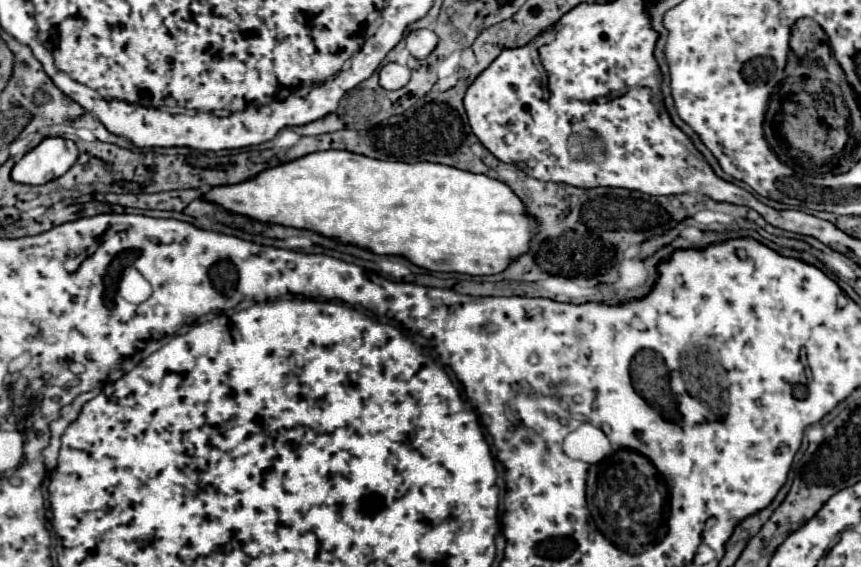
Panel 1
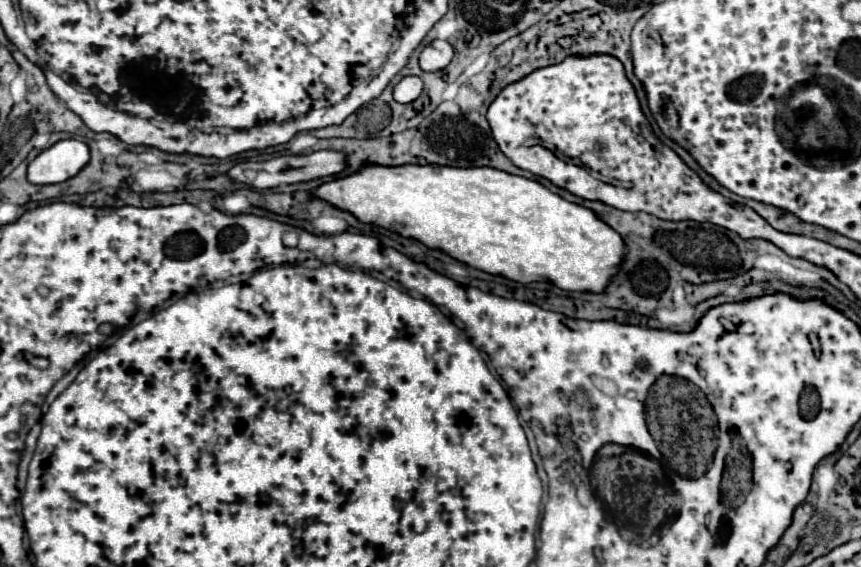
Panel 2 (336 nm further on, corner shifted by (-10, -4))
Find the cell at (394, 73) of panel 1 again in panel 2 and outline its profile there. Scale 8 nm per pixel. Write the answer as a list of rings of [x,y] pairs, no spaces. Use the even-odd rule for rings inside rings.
[[[404,76],[396,86],[394,86],[394,100],[408,104],[414,102],[422,92],[422,80],[418,76]]]

